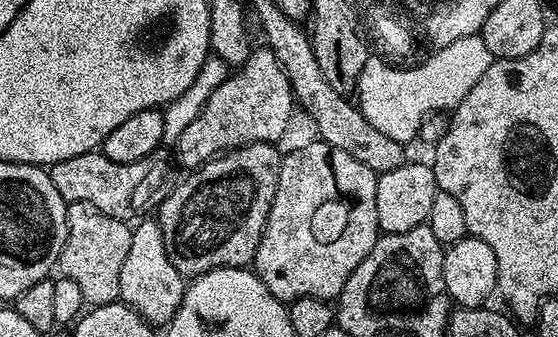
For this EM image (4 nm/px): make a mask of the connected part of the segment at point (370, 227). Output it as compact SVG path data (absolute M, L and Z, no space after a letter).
M323 141L296 147L280 160L278 189L270 205L264 235L256 250L254 270L257 277L281 301L302 297L318 297L335 300L346 285L350 273L362 265L362 261L374 249L382 232L378 225L376 204L377 172L366 169L362 161L354 161L350 153Z

